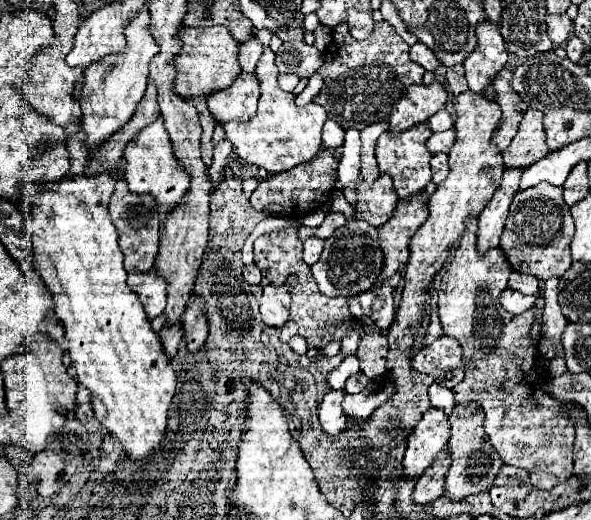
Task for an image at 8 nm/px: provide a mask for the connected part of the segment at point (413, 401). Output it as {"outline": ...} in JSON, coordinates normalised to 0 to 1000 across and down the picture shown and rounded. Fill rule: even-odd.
{"outline":[[[770,125],[756,133],[756,160],[763,175],[763,194],[773,213],[770,229],[770,252],[773,252],[773,271],[760,294],[760,340],[736,363],[736,371],[726,379],[726,417],[716,429],[716,437],[706,440],[692,467],[692,506],[685,513],[682,537],[682,567],[679,567],[679,587],[668,606],[665,625],[658,629],[658,683],[655,683],[655,717],[651,729],[665,729],[668,756],[631,790],[631,798],[614,810],[611,817],[611,848],[628,860],[651,860],[665,856],[675,848],[689,848],[702,817],[712,810],[716,794],[729,783],[726,775],[726,744],[733,740],[733,725],[723,725],[716,717],[702,717],[695,694],[695,671],[702,644],[712,633],[716,617],[716,594],[719,594],[719,571],[723,560],[733,544],[733,533],[750,517],[750,506],[760,494],[760,483],[777,467],[777,456],[783,452],[787,429],[797,417],[810,417],[838,363],[848,356],[848,337],[851,337],[851,306],[848,290],[831,279],[834,252],[841,248],[848,210],[838,194],[824,194],[817,183],[800,179],[790,167],[787,156],[787,137],[783,125]]]}

